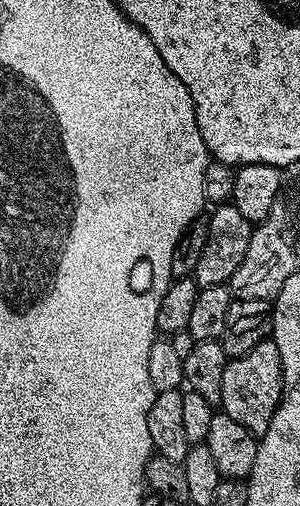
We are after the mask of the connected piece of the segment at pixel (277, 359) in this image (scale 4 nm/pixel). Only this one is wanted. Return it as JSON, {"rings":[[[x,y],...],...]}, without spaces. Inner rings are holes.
{"rings":[[[270,338],[257,342],[249,354],[241,354],[228,359],[225,366],[225,378],[221,378],[221,410],[241,422],[241,426],[261,434],[273,422],[273,414],[279,405],[283,393],[283,371],[281,354],[277,351],[277,342]]]}

